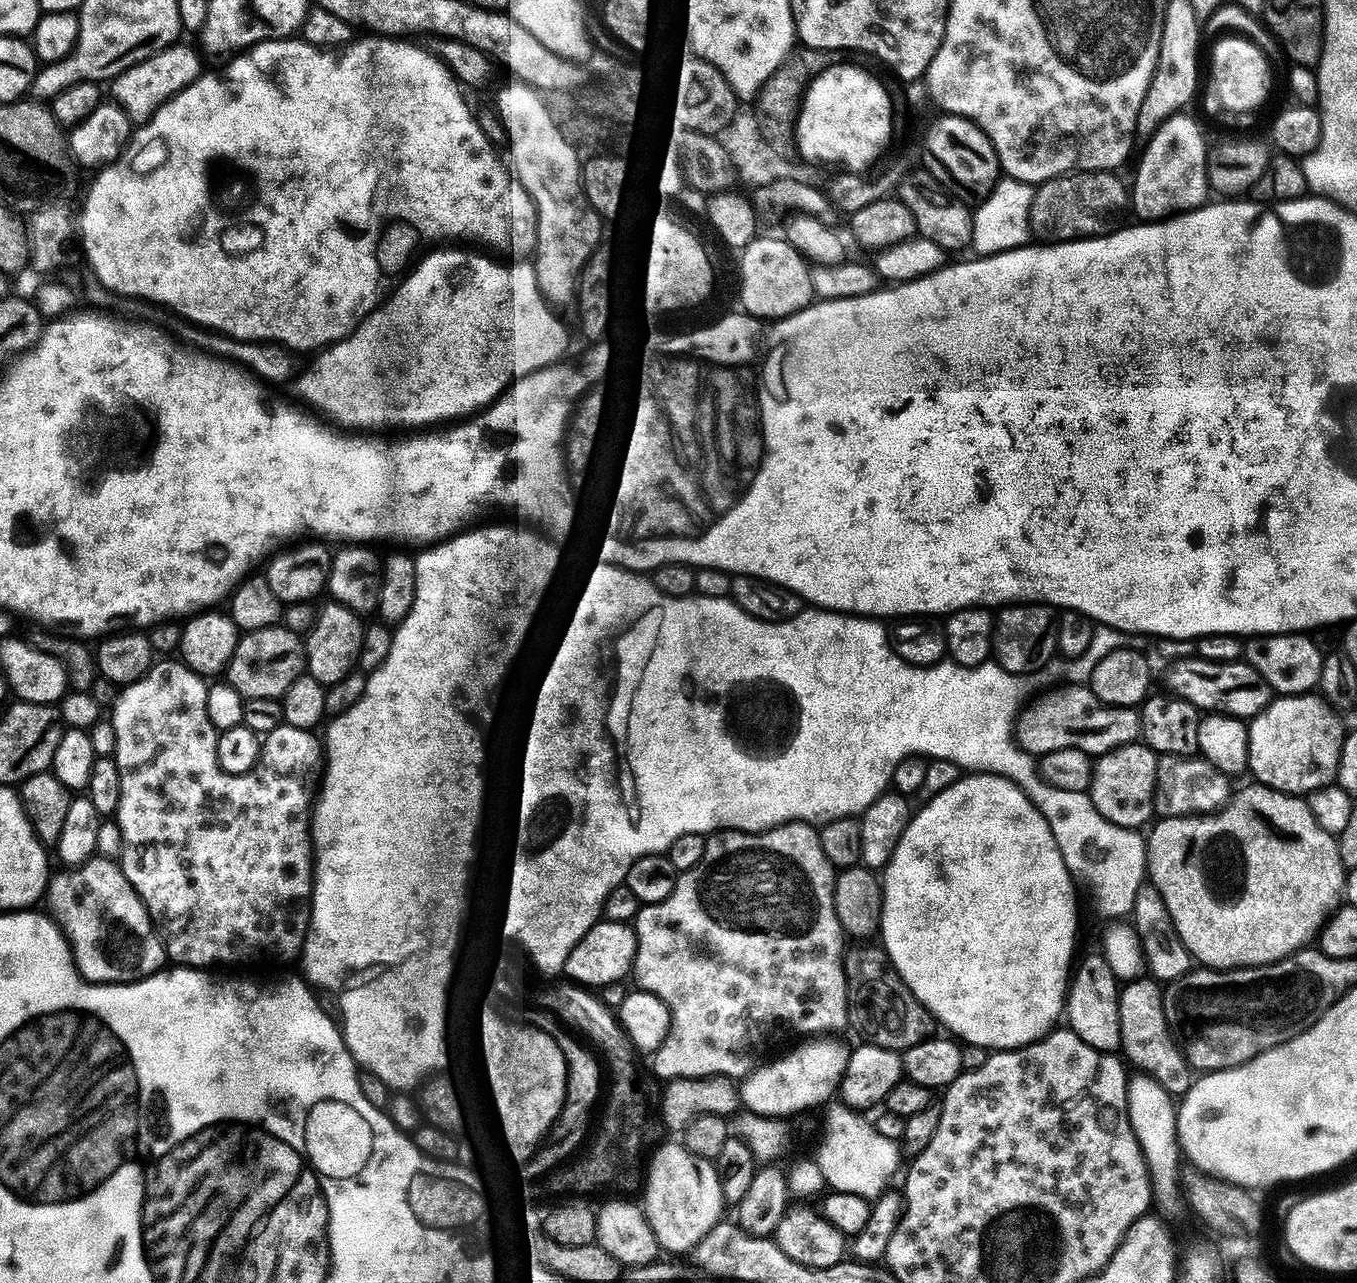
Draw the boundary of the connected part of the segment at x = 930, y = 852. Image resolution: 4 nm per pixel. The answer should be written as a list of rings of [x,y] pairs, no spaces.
[[[973,772],[971,774],[961,775],[960,779],[955,780],[946,790],[939,792],[937,796],[931,797],[927,801],[929,804],[925,808],[917,807],[904,833],[900,835],[900,841],[896,844],[896,849],[892,851],[892,856],[882,869],[882,891],[884,893],[884,906],[882,909],[882,921],[880,924],[880,935],[884,938],[882,944],[883,951],[888,954],[888,964],[894,969],[895,975],[899,977],[905,988],[908,988],[914,994],[914,998],[919,1004],[923,1004],[937,1021],[940,1020],[949,1028],[953,1037],[959,1038],[964,1044],[977,1044],[989,1050],[1007,1050],[1009,1048],[1025,1048],[1028,1044],[1033,1044],[1035,1040],[1041,1040],[1042,1037],[1048,1035],[1057,1027],[1056,1019],[1063,1017],[1066,1012],[1066,1001],[1068,998],[1068,987],[1070,985],[1070,977],[1074,971],[1074,959],[1072,955],[1076,952],[1076,935],[1080,932],[1080,904],[1076,901],[1076,884],[1074,872],[1068,869],[1069,861],[1063,852],[1060,851],[1060,844],[1054,838],[1054,834],[1050,830],[1050,826],[1046,822],[1046,818],[1042,818],[1042,814],[1030,802],[1030,798],[1025,794],[1017,784],[1010,782],[1001,776],[995,776],[989,772]]]

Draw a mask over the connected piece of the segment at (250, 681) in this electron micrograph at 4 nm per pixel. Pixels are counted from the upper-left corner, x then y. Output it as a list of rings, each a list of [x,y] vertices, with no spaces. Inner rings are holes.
[[[273,626],[241,635],[226,669],[226,680],[245,700],[280,698],[296,679],[305,675],[305,672],[303,639],[288,627]]]

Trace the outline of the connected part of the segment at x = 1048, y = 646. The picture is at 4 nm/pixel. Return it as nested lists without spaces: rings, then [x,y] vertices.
[[[1013,602],[1001,607],[994,616],[992,651],[995,663],[1023,677],[1045,668],[1057,655],[1058,612],[1053,605],[1039,602]]]

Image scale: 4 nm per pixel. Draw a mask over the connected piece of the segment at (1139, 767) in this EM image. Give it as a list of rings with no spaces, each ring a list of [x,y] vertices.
[[[1143,742],[1124,744],[1095,757],[1090,795],[1098,814],[1123,828],[1143,829],[1143,824],[1153,819],[1156,807],[1157,759],[1158,753]]]

